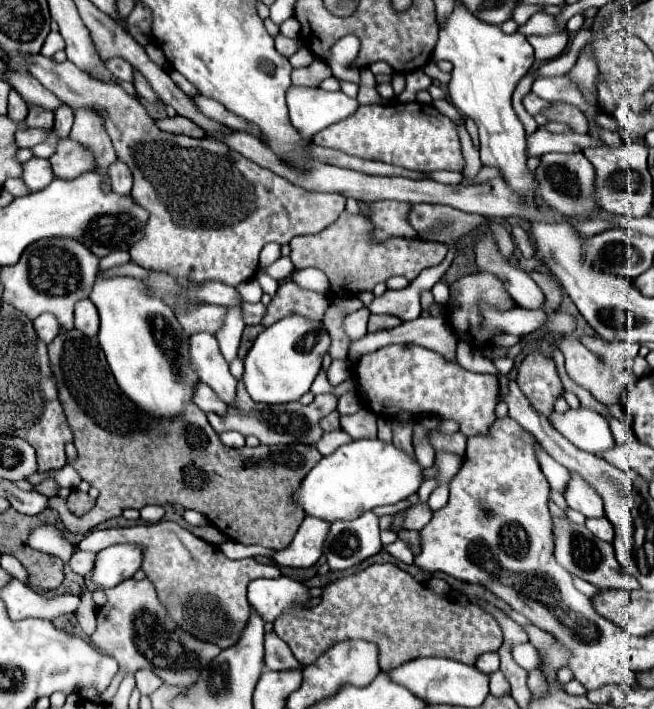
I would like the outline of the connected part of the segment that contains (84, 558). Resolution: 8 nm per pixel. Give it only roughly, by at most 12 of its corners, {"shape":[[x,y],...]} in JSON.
{"shape":[[76,551],[68,565],[86,577],[94,565],[94,553]]}

